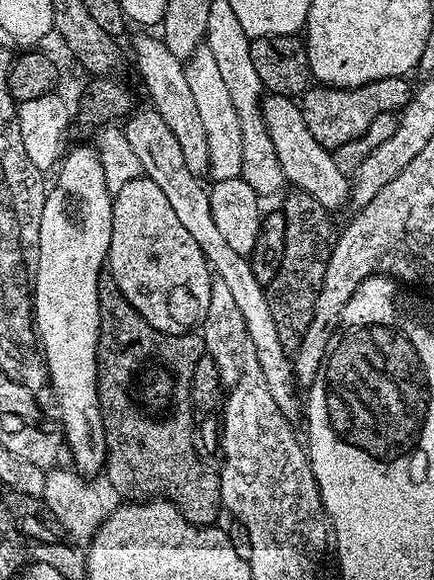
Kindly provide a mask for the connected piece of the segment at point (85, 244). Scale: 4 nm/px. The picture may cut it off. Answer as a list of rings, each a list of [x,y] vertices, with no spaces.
[[[95,146],[76,147],[68,156],[65,154],[59,160],[55,175],[56,184],[53,187],[51,184],[50,190],[44,196],[38,241],[38,269],[32,288],[32,318],[36,324],[36,338],[42,344],[46,379],[50,384],[50,391],[52,387],[52,399],[56,402],[57,413],[60,414],[58,423],[62,428],[62,439],[66,444],[67,454],[68,451],[72,454],[71,466],[81,473],[100,473],[105,470],[107,461],[106,437],[98,431],[101,408],[96,405],[96,391],[90,389],[90,380],[98,372],[98,281],[110,249],[114,195],[106,189],[102,161]]]

